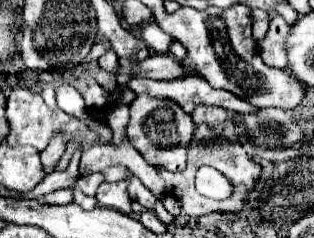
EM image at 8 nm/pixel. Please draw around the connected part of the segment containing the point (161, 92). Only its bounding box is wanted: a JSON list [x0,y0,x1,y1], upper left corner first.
[127,76,255,114]

